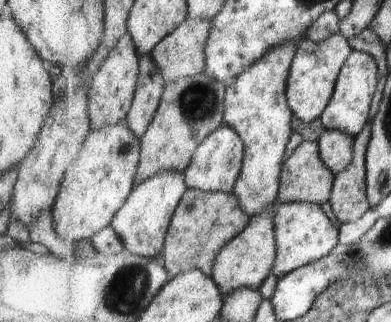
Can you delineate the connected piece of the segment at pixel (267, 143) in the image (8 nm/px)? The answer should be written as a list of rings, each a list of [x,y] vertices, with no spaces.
[[[299,44],[273,48],[273,51],[256,61],[226,89],[224,124],[236,130],[246,144],[246,156],[234,194],[238,197],[241,209],[250,219],[267,212],[278,203],[283,159],[287,151],[285,147],[294,132],[294,113],[288,104],[286,91],[297,47]]]

